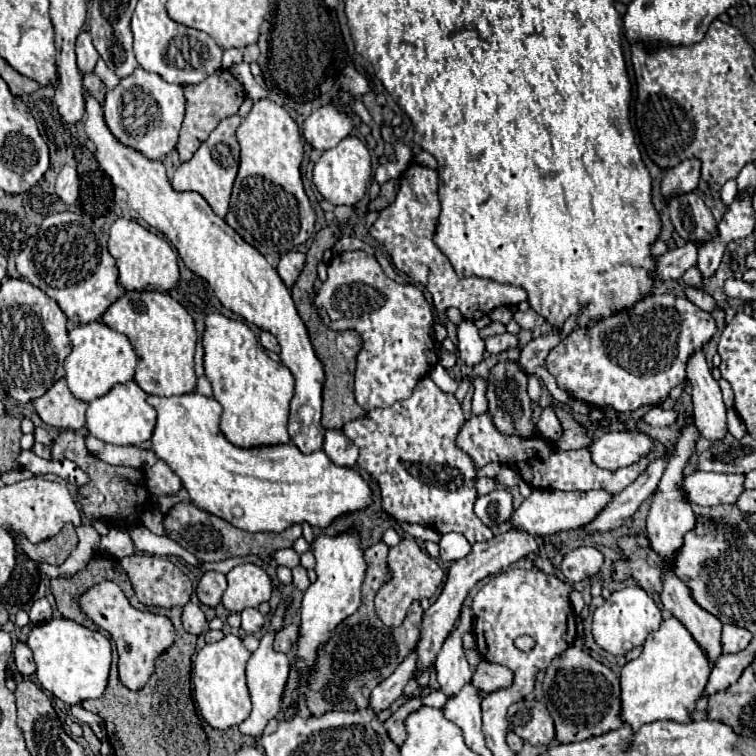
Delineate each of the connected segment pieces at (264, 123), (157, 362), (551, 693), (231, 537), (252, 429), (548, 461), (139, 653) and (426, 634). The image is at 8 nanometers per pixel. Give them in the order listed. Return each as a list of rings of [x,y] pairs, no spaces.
[[[259,99],[241,121],[237,141],[241,145],[241,159],[229,213],[225,215],[227,225],[263,255],[283,255],[297,249],[309,239],[315,225],[315,213],[303,191],[299,173],[303,143],[297,123],[285,107],[269,99]]]
[[[125,291],[123,297],[119,297],[101,317],[101,323],[111,327],[113,331],[125,335],[137,357],[139,365],[135,369],[135,383],[149,395],[183,395],[195,389],[197,377],[193,371],[193,351],[197,345],[197,331],[191,315],[169,295],[169,293],[159,293],[159,291]]]
[[[571,645],[565,653],[555,657],[547,667],[543,679],[545,705],[555,723],[557,743],[573,743],[589,737],[597,737],[619,729],[619,679],[603,663],[595,661],[581,647]]]
[[[191,501],[177,503],[175,507],[171,507],[169,513],[163,517],[163,527],[169,539],[177,541],[183,549],[201,557],[201,561],[223,561],[235,555],[249,555],[249,553],[255,553],[263,559],[271,559],[273,551],[283,547],[293,547],[293,541],[301,537],[301,525],[291,525],[291,529],[285,529],[283,533],[247,533],[247,531],[235,529],[227,521],[223,523],[221,517],[215,517],[195,507]]]
[[[209,313],[205,317],[201,343],[205,349],[205,377],[213,387],[213,397],[223,407],[223,435],[239,447],[289,443],[287,417],[295,383],[291,371],[267,355],[247,323],[221,313]]]
[[[491,413],[471,415],[463,429],[459,429],[459,437],[455,439],[455,445],[463,449],[477,469],[489,465],[489,463],[501,463],[507,467],[517,467],[523,481],[529,483],[533,489],[575,489],[575,491],[591,491],[591,489],[607,489],[609,493],[617,495],[625,487],[629,487],[649,465],[649,461],[643,457],[635,465],[623,467],[623,469],[599,469],[591,461],[591,451],[587,447],[575,449],[575,451],[559,451],[551,441],[545,437],[539,437],[533,433],[531,437],[519,437],[519,435],[505,435],[495,429],[495,423],[491,421]]]
[[[109,581],[91,587],[85,595],[79,597],[79,605],[87,613],[87,617],[95,621],[95,625],[99,625],[101,629],[111,633],[111,637],[117,645],[117,653],[119,653],[119,677],[125,683],[125,687],[129,687],[133,691],[141,689],[155,669],[155,659],[175,639],[175,629],[173,629],[171,621],[167,617],[153,615],[149,611],[139,611],[139,609],[131,607],[131,603],[127,601],[121,587],[115,583],[109,583]]]
[[[513,529],[513,531],[507,531],[507,533],[499,533],[499,535],[495,535],[495,537],[489,539],[489,541],[475,543],[475,545],[471,547],[471,553],[469,553],[467,557],[455,561],[455,563],[451,565],[451,569],[449,569],[449,575],[447,575],[447,581],[445,581],[447,585],[443,587],[439,599],[423,613],[423,621],[421,621],[421,627],[419,627],[419,641],[417,641],[417,645],[415,645],[415,653],[417,653],[419,665],[417,665],[415,673],[413,673],[413,679],[417,679],[423,671],[427,671],[427,669],[433,667],[435,657],[437,657],[437,653],[439,653],[439,649],[441,649],[445,637],[449,635],[449,631],[453,629],[453,625],[455,625],[455,621],[457,621],[457,617],[459,617],[461,603],[465,601],[467,593],[471,591],[471,587],[473,587],[477,581],[481,581],[481,579],[485,579],[485,577],[489,577],[489,575],[499,573],[501,569],[505,569],[505,567],[509,567],[511,563],[515,563],[515,561],[527,557],[529,553],[539,553],[541,557],[551,557],[551,555],[555,555],[557,547],[559,547],[559,545],[555,545],[555,543],[543,543],[541,537],[527,535],[525,531],[515,531],[515,529]]]

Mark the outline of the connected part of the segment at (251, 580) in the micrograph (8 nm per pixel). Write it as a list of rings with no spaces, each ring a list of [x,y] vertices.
[[[237,565],[227,573],[227,591],[223,593],[223,605],[231,613],[241,613],[247,607],[259,607],[271,597],[269,575],[253,565]]]

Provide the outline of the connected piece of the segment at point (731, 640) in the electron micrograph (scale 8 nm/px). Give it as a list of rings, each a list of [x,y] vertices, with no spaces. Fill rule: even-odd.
[[[723,625],[723,637],[721,639],[723,639],[723,651],[725,653],[739,653],[751,643],[753,635],[743,627]]]

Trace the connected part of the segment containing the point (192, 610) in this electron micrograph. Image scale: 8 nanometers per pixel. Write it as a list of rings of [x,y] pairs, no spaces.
[[[189,601],[183,607],[182,624],[189,633],[199,635],[199,633],[203,631],[203,627],[207,627],[207,619],[205,619],[205,615],[203,615],[201,607]]]

